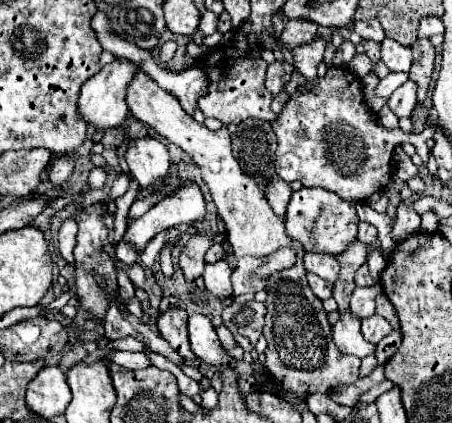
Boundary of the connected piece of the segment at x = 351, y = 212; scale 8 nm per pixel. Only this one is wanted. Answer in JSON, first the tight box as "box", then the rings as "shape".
{"box":[284,187,358,255],"shape":[[[302,187],[300,191],[292,193],[292,199],[288,203],[288,213],[284,219],[288,235],[302,243],[306,253],[328,253],[328,255],[340,255],[344,253],[358,237],[358,215],[356,207],[338,197],[332,191],[324,189],[310,189]]]}

